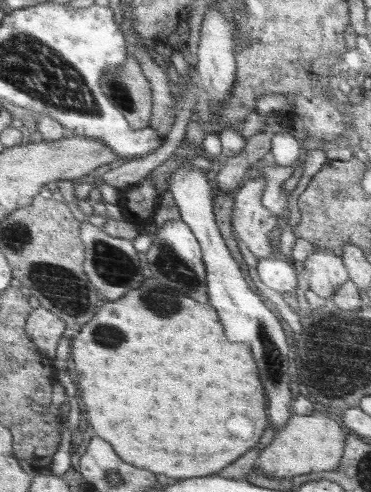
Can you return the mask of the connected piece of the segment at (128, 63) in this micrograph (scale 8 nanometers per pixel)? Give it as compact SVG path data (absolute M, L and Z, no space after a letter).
M129 55L123 66L109 69L109 75L105 75L105 91L109 91L109 99L113 99L113 104L117 103L133 129L140 130L151 126L152 107L155 105L152 86L140 66L140 60L135 56Z

